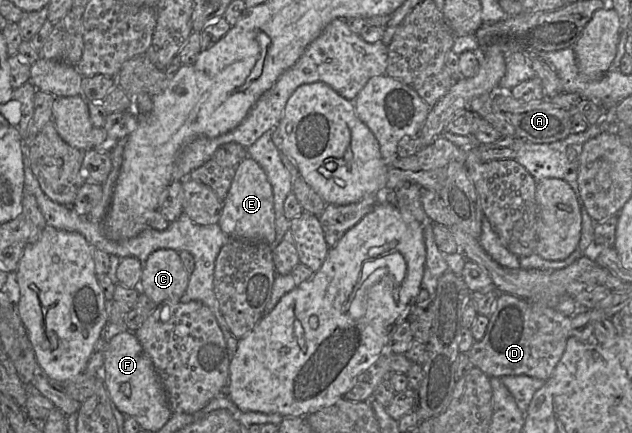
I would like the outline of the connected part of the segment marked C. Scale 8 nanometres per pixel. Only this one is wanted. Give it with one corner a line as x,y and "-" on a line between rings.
158,249
143,264
139,293
144,293
156,305
180,301
189,282
177,251

